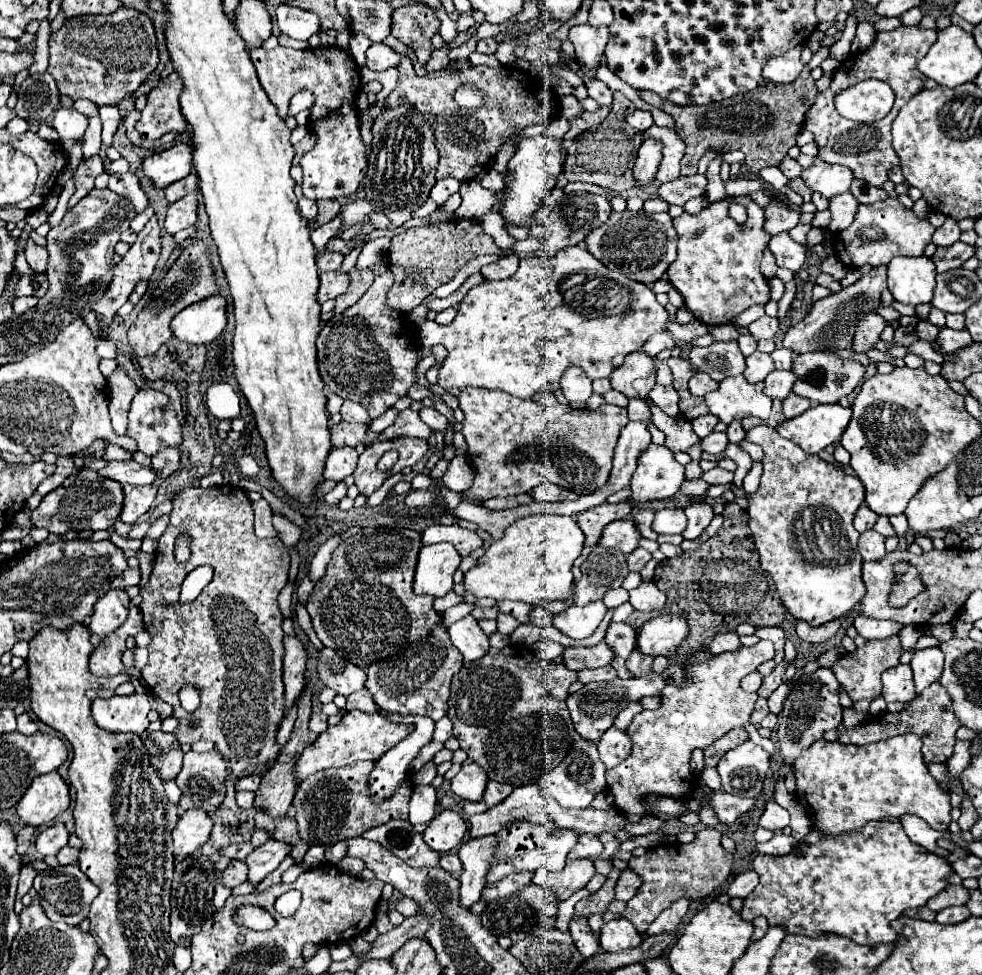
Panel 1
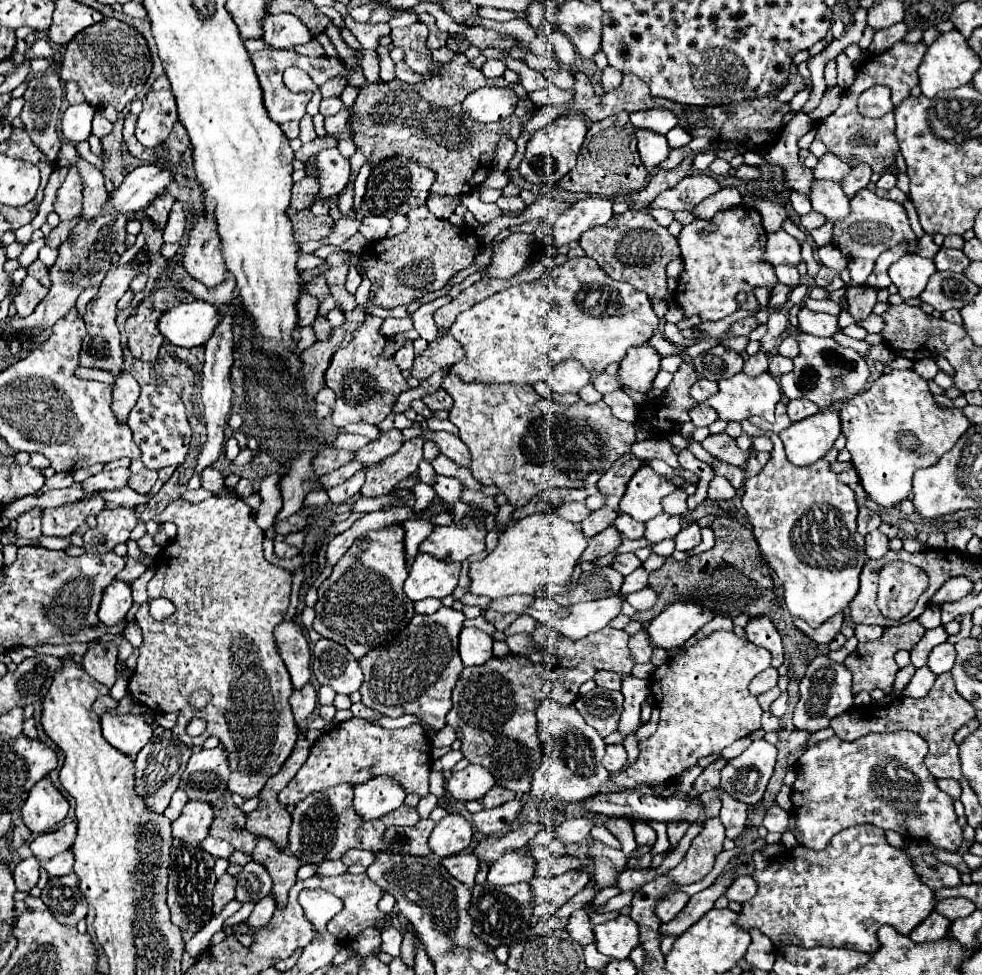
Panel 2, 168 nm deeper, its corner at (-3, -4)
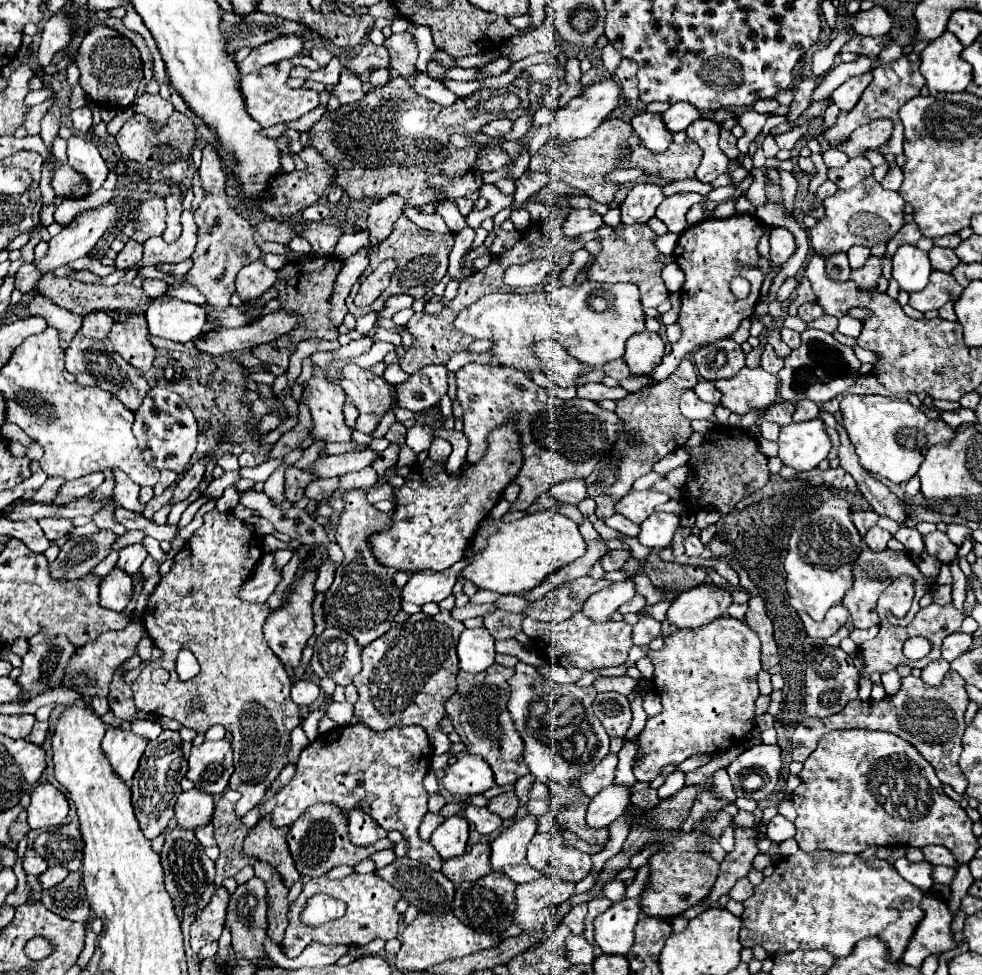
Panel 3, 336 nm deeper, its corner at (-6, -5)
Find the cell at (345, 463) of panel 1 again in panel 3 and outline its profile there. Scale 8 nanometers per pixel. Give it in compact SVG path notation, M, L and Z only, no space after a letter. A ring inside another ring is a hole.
M320 478L320 480L314 480L306 486L306 498L314 500L314 502L322 502L322 500L328 500L334 490L338 488L338 478Z

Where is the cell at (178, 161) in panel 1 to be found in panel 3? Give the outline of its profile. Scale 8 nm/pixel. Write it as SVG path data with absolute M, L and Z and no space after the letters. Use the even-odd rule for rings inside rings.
M106 204L96 210L84 212L58 236L50 238L46 256L36 264L40 274L44 276L48 270L56 270L58 266L66 266L72 260L88 256L88 252L96 246L102 234L114 228L116 218L118 218L118 208L114 204Z

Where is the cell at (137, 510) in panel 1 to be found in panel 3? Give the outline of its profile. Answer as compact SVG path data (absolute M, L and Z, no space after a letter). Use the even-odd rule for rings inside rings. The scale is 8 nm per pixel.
M100 530L92 536L70 538L58 558L50 564L50 576L54 580L78 580L84 578L98 562L110 554L116 534L110 530Z

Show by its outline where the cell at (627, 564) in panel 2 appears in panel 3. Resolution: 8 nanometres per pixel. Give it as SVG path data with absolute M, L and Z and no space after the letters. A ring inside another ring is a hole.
M608 550L602 558L600 558L600 564L604 570L612 572L612 570L620 570L622 564L628 560L628 552L626 550Z

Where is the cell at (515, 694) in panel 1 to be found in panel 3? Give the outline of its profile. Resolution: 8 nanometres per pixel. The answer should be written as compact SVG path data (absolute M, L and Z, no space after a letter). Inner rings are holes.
M492 664L488 670L480 674L468 674L468 672L458 672L458 690L456 694L444 704L446 708L446 718L452 722L454 732L460 736L462 744L470 754L482 756L492 772L494 780L498 786L504 786L508 782L516 782L520 776L528 774L528 766L524 764L522 750L524 744L512 728L512 720L508 716L508 680L512 678L514 668L506 668L500 664Z

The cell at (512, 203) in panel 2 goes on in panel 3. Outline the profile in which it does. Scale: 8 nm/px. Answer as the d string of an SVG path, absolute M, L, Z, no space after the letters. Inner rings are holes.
M516 210L516 212L510 214L510 220L514 222L516 230L522 232L522 230L526 230L528 224L530 224L530 214L528 214L528 210Z

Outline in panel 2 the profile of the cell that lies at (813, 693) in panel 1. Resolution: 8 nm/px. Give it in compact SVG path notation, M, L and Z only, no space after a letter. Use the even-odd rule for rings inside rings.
M819 655L809 663L807 673L801 679L799 693L801 693L801 699L793 711L793 725L795 725L795 729L807 731L807 733L817 733L817 731L829 727L829 721L833 717L845 713L853 705L849 671L845 669L843 663L831 661L827 655Z

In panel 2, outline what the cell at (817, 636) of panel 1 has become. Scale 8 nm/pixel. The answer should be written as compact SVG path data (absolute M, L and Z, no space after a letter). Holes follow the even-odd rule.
M835 615L833 619L829 619L829 621L825 621L821 627L817 627L817 629L813 629L813 627L809 627L803 619L795 619L795 627L799 629L799 631L803 631L809 639L813 639L815 643L831 643L833 641L833 637L841 631L841 623L843 623L843 615Z

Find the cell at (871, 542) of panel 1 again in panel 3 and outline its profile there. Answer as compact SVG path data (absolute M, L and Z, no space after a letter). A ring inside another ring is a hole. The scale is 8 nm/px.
M872 526L872 528L866 532L866 536L864 536L864 540L866 540L868 548L872 548L874 552L884 550L890 538L892 538L892 534L890 534L890 532L886 532L886 530L882 530L880 526Z

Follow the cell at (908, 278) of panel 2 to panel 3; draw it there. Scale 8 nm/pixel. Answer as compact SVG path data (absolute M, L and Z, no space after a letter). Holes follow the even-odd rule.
M904 244L892 256L892 278L906 292L916 292L928 284L932 272L928 254L912 244Z

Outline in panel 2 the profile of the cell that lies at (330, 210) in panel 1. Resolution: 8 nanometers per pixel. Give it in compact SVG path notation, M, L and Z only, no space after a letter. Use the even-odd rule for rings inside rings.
M309 209L291 215L291 221L293 221L295 239L299 243L305 243L305 241L311 241L311 239L325 239L325 237L331 235L329 229L335 227L335 221L329 213L315 217Z

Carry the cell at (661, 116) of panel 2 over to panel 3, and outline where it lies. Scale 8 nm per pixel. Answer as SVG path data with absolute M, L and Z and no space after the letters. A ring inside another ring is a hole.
M678 102L678 104L672 104L664 114L664 124L666 128L674 134L674 132L682 132L686 130L692 122L696 122L698 118L702 116L702 112L698 108L694 108L692 104L688 102Z

